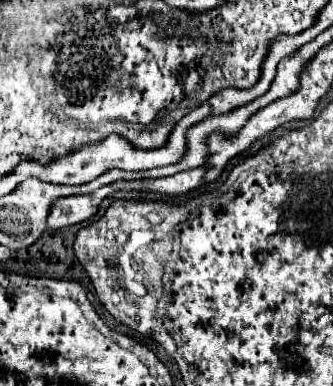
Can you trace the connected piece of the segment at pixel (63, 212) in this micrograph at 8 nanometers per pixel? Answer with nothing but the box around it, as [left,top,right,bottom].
[49,185,115,229]

